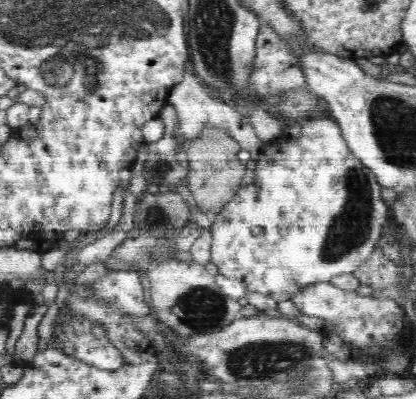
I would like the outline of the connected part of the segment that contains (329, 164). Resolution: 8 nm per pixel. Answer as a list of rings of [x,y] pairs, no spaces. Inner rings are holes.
[[[323,115],[317,119],[307,119],[300,125],[301,133],[296,138],[289,138],[289,135],[287,138],[283,136],[281,140],[268,143],[263,147],[260,151],[260,158],[256,163],[255,176],[251,186],[241,187],[241,190],[238,190],[237,194],[234,194],[234,197],[230,198],[229,202],[225,204],[221,212],[212,217],[213,224],[209,228],[212,234],[212,263],[219,269],[219,273],[245,284],[248,293],[271,296],[277,304],[290,300],[305,286],[319,282],[329,282],[335,276],[355,272],[363,262],[366,262],[372,256],[373,250],[379,244],[378,240],[387,232],[390,232],[390,229],[385,230],[385,226],[389,226],[389,223],[393,222],[393,209],[389,209],[392,206],[389,206],[389,202],[385,202],[385,198],[381,198],[381,188],[384,186],[377,182],[373,171],[363,166],[361,161],[349,150],[338,122],[327,115]]]

